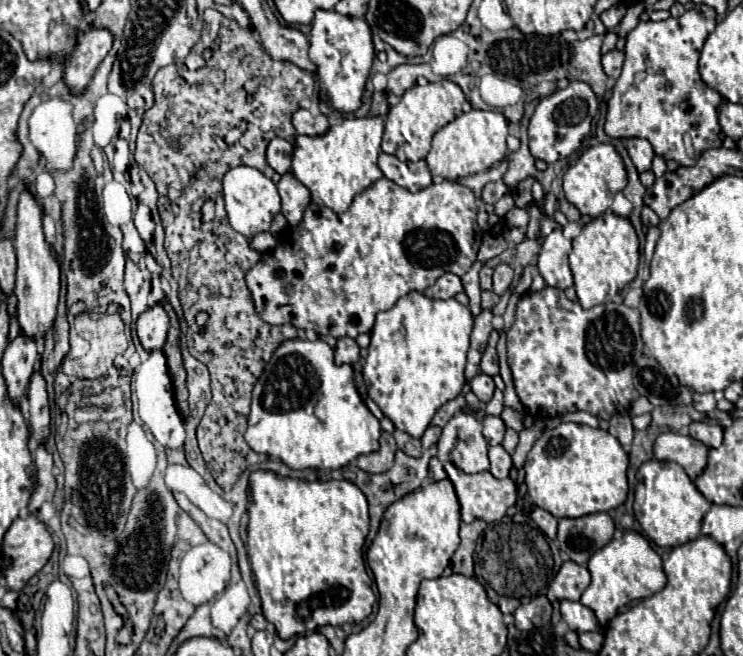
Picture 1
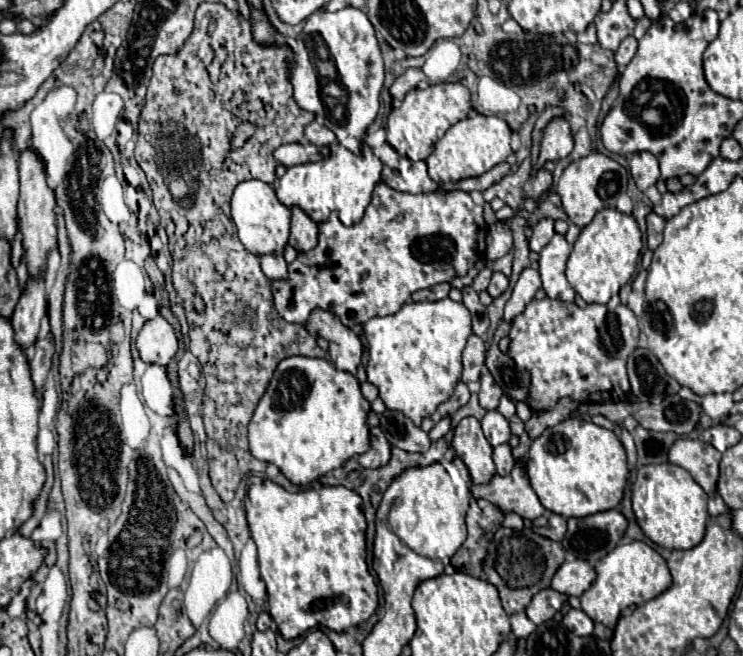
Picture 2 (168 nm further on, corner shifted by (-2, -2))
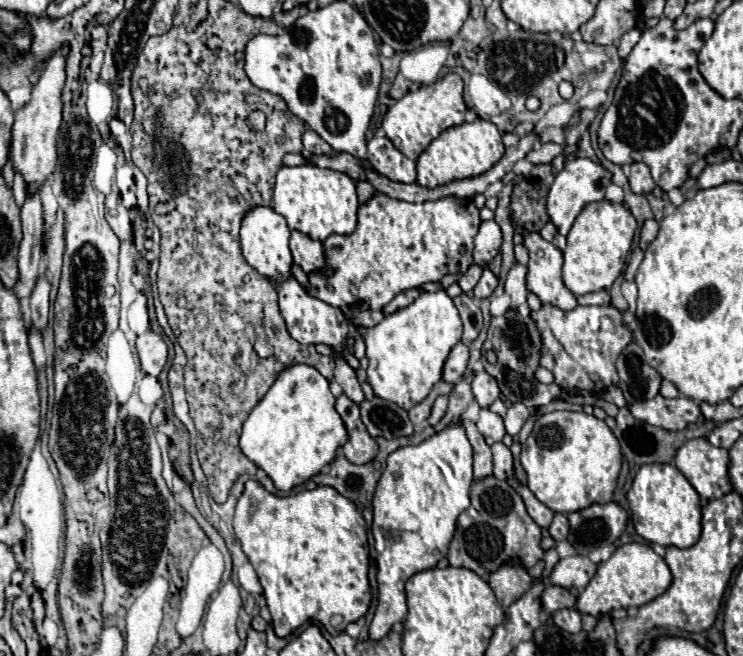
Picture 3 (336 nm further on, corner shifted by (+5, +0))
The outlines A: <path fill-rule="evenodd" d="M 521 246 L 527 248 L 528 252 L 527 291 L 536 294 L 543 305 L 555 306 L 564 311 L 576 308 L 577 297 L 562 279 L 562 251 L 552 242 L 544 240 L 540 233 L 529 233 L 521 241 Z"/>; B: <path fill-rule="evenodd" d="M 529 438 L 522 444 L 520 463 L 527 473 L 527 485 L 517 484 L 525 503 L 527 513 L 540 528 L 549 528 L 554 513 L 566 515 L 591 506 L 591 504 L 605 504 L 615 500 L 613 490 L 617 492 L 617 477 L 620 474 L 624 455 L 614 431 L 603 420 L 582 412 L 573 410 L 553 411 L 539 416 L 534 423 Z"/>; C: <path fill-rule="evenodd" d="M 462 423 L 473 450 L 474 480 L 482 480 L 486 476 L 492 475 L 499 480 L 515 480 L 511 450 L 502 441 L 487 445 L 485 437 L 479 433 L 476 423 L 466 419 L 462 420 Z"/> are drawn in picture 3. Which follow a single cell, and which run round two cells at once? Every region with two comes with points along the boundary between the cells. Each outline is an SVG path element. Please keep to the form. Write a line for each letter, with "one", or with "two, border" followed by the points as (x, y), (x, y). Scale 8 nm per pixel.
A: one
B: two, border (527, 484), (528, 489), (554, 512)
C: two, border (490, 445), (492, 460), (493, 474)

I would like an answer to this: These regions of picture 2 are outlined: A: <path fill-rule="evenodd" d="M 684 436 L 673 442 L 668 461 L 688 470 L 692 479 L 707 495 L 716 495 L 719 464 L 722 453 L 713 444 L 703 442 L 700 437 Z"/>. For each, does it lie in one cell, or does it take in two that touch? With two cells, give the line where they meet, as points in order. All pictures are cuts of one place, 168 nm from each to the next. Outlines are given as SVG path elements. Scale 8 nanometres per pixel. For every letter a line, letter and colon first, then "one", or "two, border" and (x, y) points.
A: one

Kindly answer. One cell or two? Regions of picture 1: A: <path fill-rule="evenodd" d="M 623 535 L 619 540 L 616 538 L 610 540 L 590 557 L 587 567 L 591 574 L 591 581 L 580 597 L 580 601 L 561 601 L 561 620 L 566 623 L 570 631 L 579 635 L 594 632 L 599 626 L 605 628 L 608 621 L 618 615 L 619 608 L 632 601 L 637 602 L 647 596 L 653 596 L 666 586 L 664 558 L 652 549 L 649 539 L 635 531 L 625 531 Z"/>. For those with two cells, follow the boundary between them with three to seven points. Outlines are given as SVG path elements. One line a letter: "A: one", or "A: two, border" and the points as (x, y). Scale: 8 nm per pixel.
A: two, border (580, 601), (594, 614), (599, 625)

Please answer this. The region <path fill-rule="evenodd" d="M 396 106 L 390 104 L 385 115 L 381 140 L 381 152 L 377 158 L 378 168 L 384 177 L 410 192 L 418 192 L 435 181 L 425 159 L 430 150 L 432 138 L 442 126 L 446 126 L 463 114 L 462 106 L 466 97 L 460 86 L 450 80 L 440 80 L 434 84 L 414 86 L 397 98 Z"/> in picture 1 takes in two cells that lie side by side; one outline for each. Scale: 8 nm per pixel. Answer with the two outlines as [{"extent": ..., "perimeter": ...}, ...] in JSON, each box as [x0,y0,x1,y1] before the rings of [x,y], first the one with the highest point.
[{"extent":[381,79,466,162],"perimeter":[[[444,79],[434,84],[409,88],[396,102],[396,106],[390,104],[385,115],[381,151],[396,156],[400,161],[416,162],[426,159],[434,134],[463,114],[462,106],[466,97],[458,84]]]},{"extent":[377,152,435,192],"perimeter":[[[380,152],[377,158],[378,168],[384,177],[410,192],[418,192],[435,181],[426,165],[425,159],[412,162],[400,161],[396,156]]]}]

